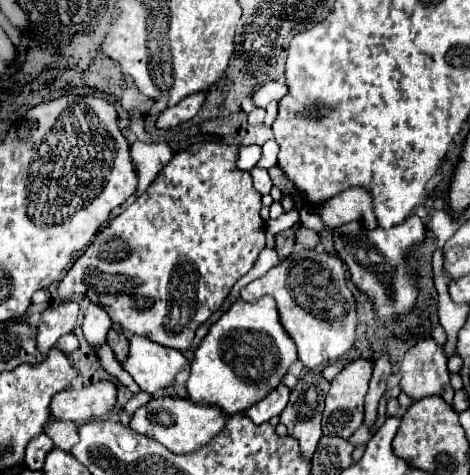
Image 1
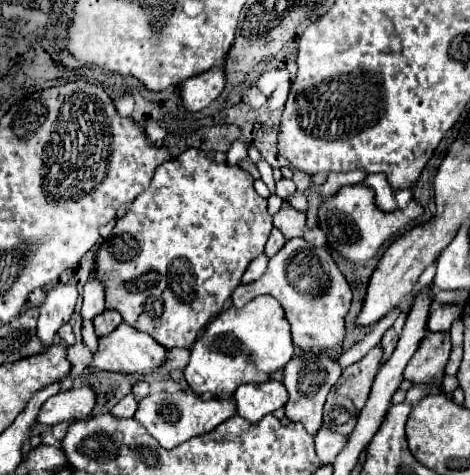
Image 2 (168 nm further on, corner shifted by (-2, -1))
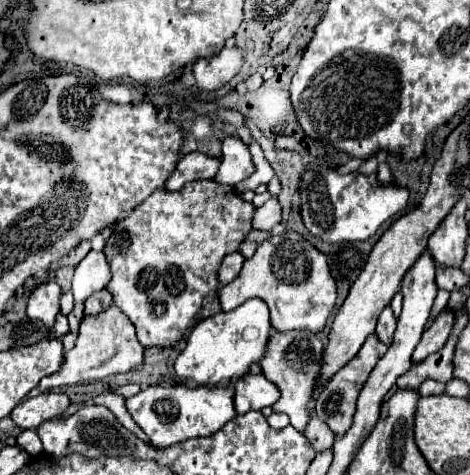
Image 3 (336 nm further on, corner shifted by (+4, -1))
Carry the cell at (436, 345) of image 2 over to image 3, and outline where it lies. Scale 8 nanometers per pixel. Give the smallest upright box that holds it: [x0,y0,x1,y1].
[412,309,454,363]

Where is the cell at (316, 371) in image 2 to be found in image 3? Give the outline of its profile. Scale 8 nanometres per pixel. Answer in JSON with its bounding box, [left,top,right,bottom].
[260,331,324,431]

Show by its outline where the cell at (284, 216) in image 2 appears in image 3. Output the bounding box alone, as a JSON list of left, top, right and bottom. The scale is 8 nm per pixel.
[254,197,280,231]

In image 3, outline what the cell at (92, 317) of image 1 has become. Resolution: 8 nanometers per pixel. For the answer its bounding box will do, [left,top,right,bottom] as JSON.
[72,251,110,301]

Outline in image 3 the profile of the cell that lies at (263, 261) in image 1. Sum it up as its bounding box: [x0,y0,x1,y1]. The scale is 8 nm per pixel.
[218,253,244,285]

